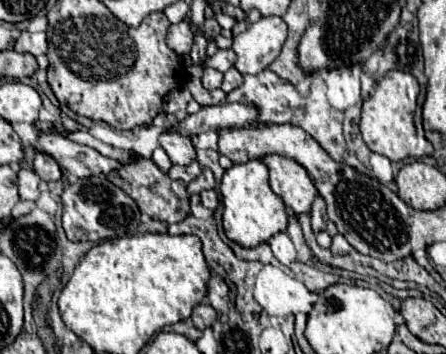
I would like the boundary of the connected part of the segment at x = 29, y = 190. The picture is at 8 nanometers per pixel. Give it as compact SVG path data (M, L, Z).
M20 169L18 171L18 187L20 187L20 199L24 201L36 201L46 189L46 183L32 171L32 169Z

